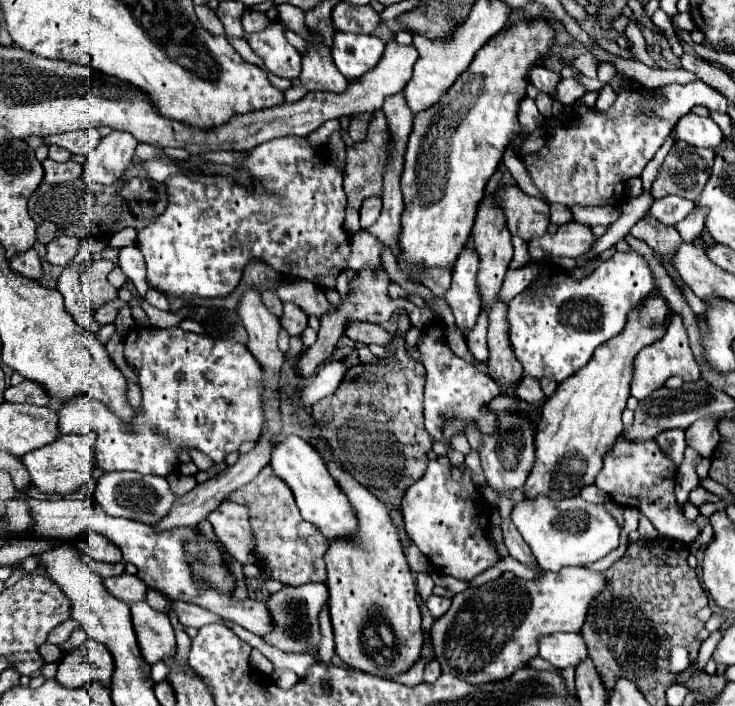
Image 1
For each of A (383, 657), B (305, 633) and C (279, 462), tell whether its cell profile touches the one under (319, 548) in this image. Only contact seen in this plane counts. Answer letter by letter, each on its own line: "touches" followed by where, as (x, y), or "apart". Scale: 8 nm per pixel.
A: touches (323, 562)
B: touches (300, 584)
C: touches (296, 504)

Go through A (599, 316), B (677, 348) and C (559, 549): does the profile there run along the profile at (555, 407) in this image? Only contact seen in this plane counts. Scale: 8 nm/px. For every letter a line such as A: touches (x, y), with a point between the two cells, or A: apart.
A: touches (608, 339)
B: touches (642, 348)
C: touches (551, 498)

